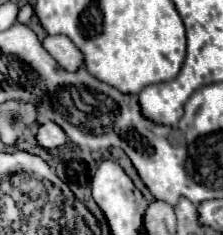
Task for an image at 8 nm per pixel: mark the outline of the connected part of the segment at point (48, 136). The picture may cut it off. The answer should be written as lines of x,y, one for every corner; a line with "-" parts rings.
43,121
37,129
37,141
45,147
45,149
57,149
61,145
67,143
67,137
65,137
65,131
53,123
53,121

